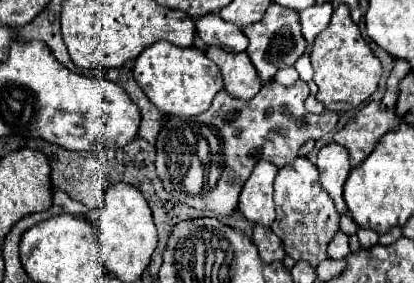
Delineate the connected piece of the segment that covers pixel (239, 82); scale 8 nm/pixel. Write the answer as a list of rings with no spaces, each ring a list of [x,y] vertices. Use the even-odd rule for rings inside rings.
[[[211,45],[205,53],[213,63],[219,65],[225,91],[233,93],[233,97],[247,101],[255,97],[263,87],[263,81],[257,75],[257,69],[253,67],[253,63],[249,61],[247,53],[227,53],[215,45]]]

